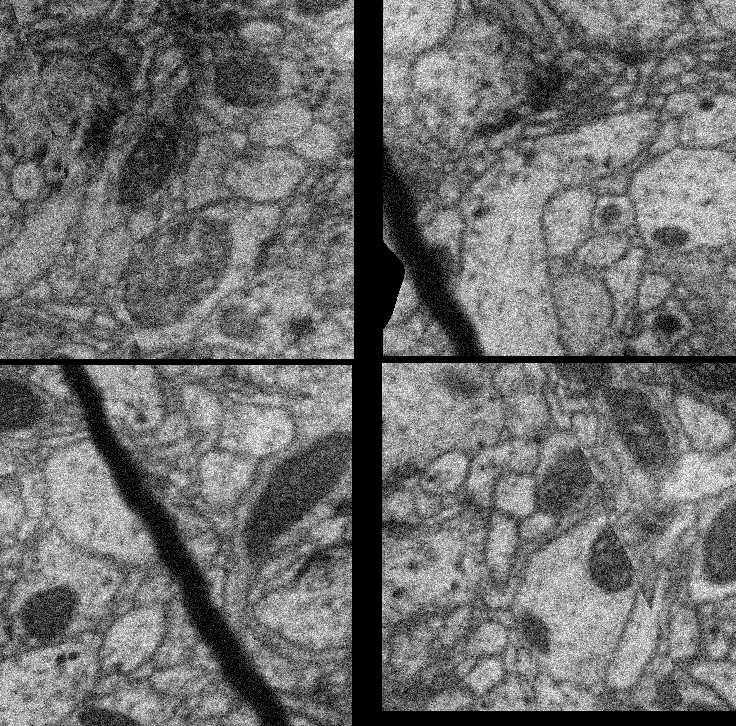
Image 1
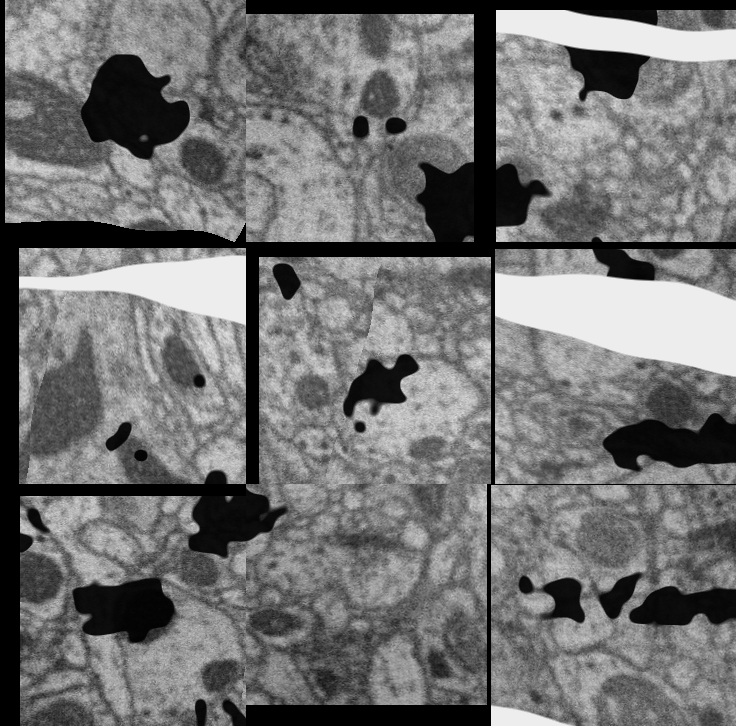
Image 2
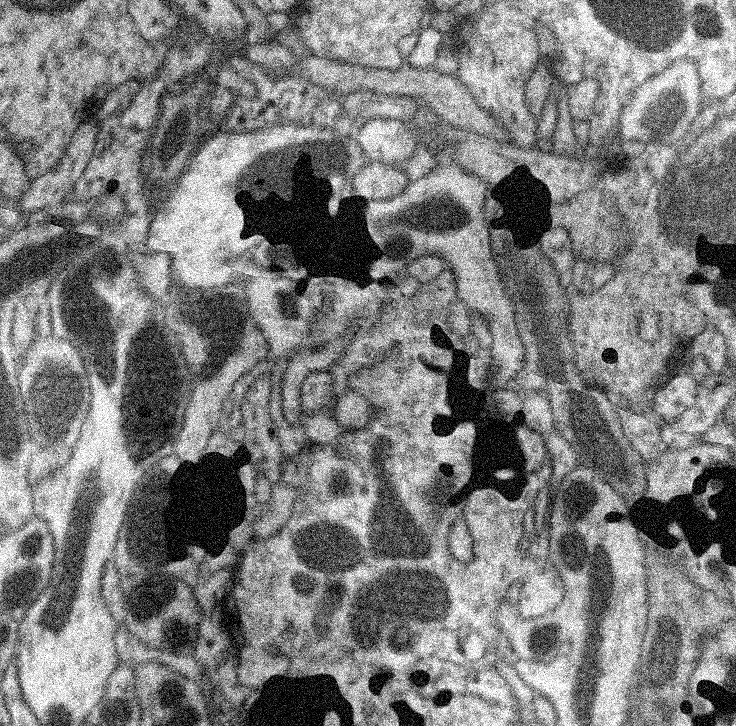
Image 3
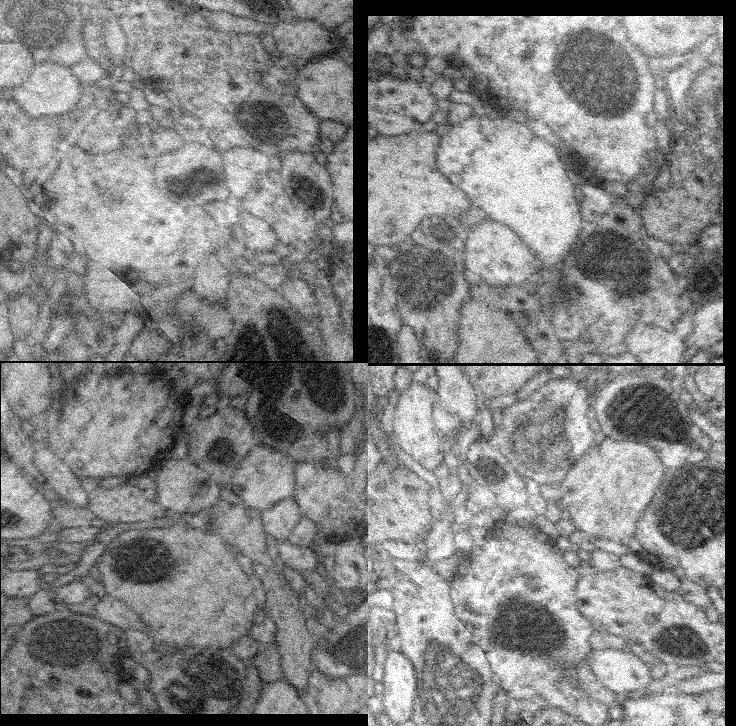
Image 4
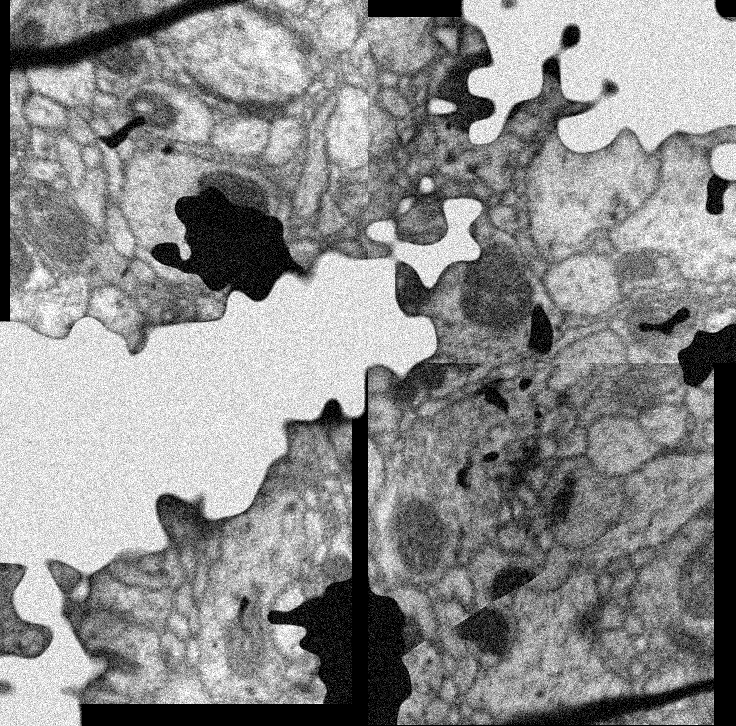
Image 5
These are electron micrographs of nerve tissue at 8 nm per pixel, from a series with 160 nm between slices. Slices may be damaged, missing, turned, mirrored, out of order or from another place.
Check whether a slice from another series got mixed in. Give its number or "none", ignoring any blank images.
3

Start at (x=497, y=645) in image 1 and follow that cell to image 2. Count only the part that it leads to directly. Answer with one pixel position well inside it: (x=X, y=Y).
(x=280, y=627)

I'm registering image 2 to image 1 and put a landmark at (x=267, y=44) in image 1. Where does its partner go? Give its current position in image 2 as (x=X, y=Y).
(x=584, y=495)

